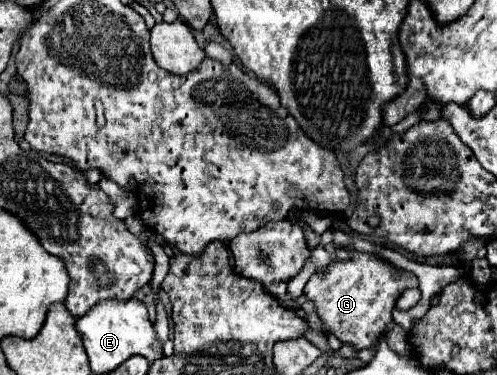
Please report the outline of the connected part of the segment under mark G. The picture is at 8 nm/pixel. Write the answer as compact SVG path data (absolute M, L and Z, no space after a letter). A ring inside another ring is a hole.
M351 249L349 255L349 261L331 263L325 275L315 273L307 281L303 295L313 301L327 335L335 335L341 343L353 345L355 349L371 349L377 337L387 331L391 323L391 311L401 291L419 287L419 279L409 271L397 269L379 255L359 253Z

